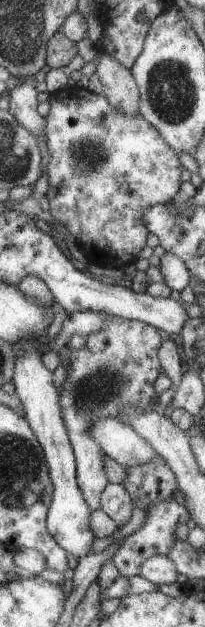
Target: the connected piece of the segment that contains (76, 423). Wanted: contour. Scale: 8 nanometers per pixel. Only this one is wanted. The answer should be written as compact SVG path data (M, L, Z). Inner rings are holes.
M102 315L102 328L83 336L84 345L70 349L65 381L58 390L61 418L67 429L76 466L76 483L90 510L99 509L99 496L105 479L106 454L90 435L95 421L116 418L126 407L148 413L157 402L153 381L160 375L158 348L163 334L141 321Z

